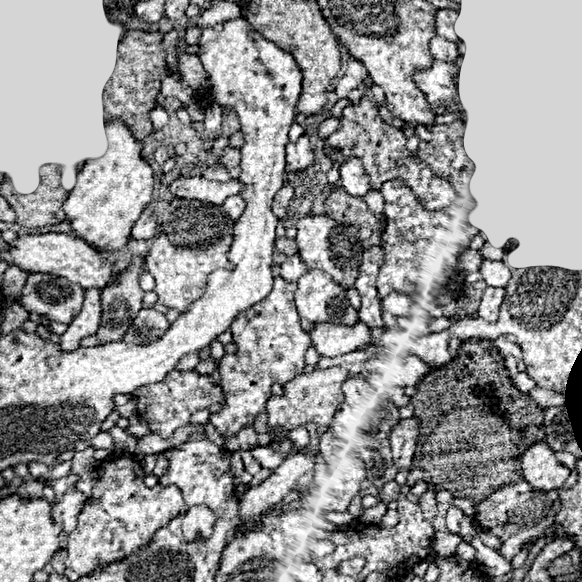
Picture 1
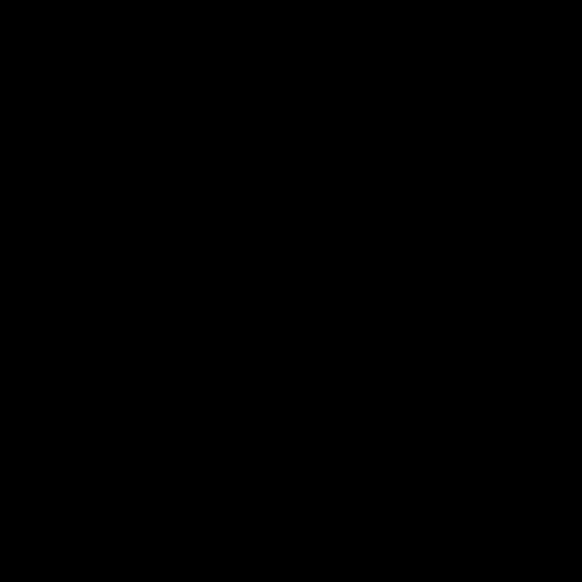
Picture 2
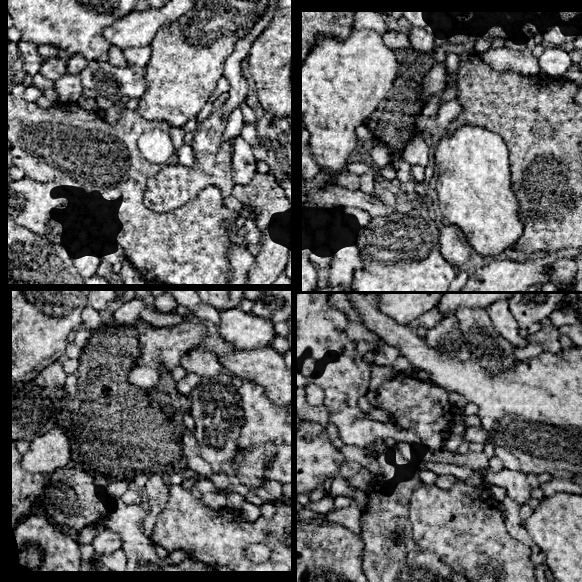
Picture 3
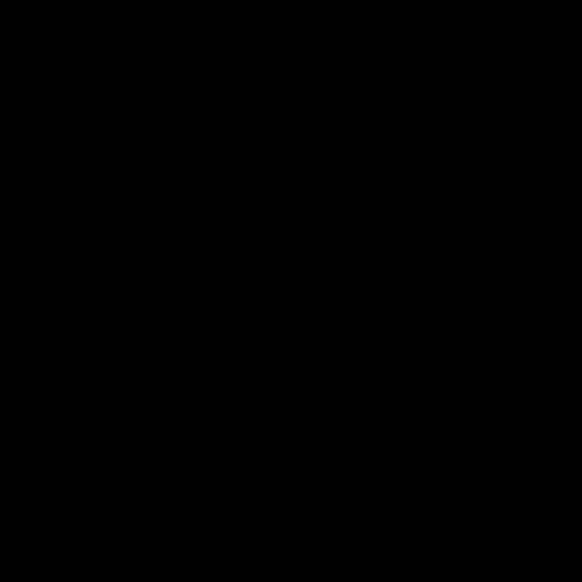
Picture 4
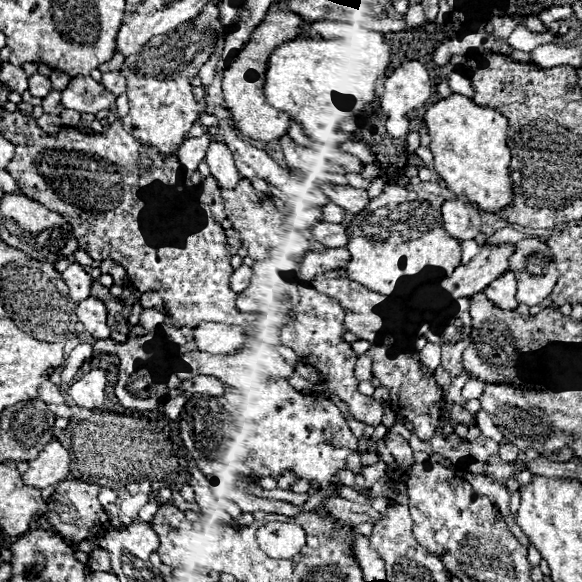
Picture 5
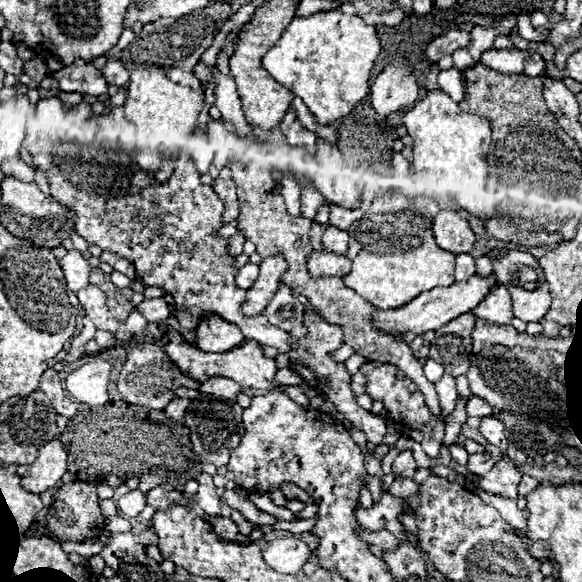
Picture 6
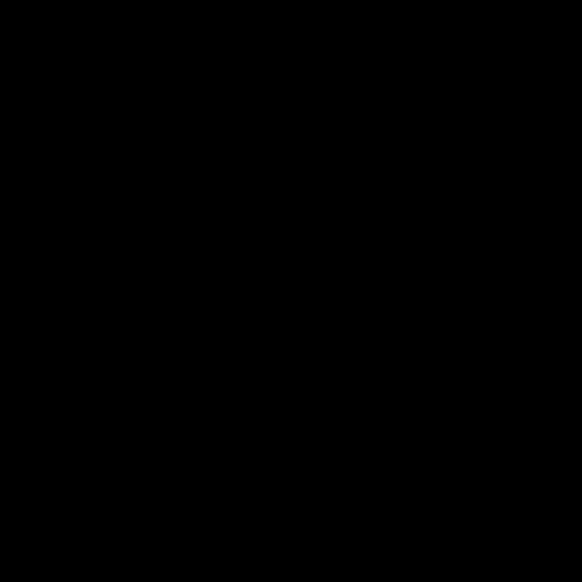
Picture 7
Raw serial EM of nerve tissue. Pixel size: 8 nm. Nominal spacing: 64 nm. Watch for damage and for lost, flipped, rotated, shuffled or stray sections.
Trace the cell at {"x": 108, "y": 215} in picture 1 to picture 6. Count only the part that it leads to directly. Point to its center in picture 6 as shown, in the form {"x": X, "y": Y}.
{"x": 450, "y": 148}

